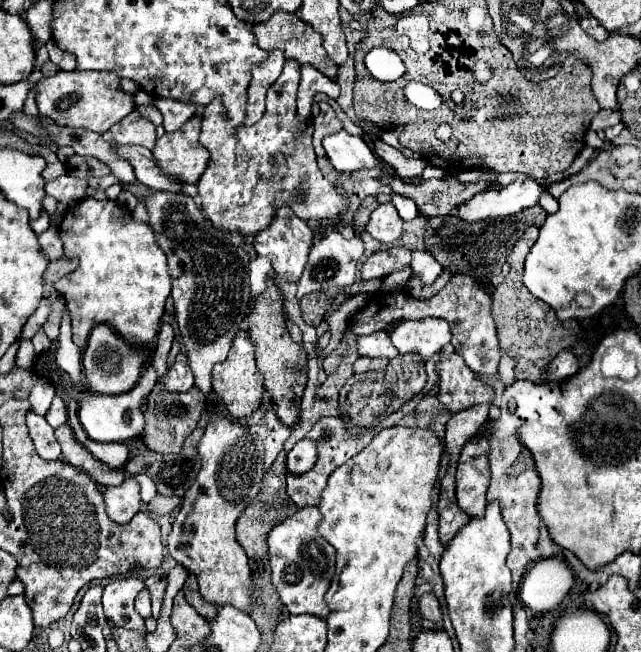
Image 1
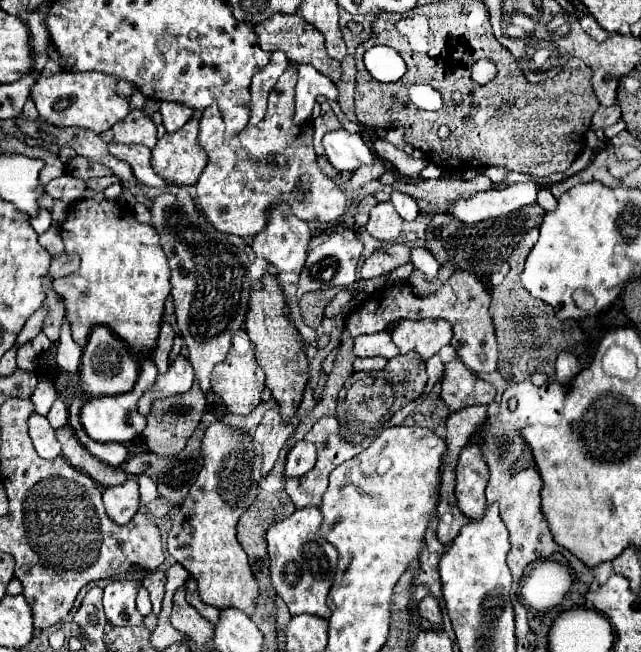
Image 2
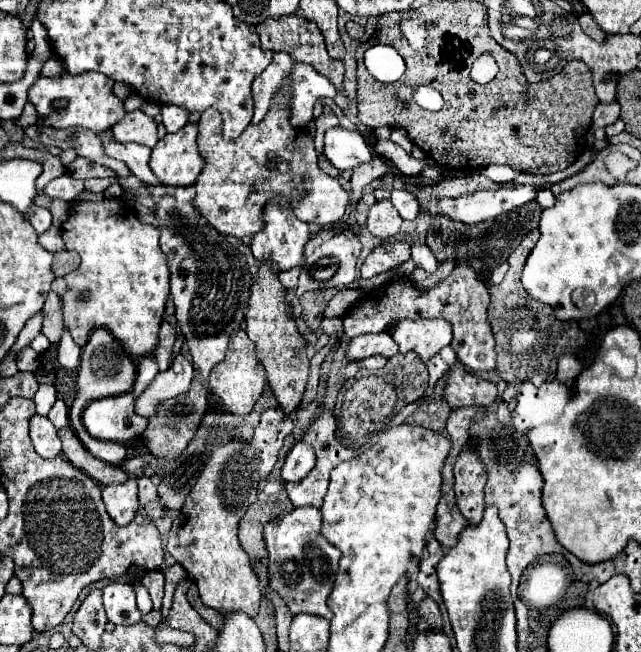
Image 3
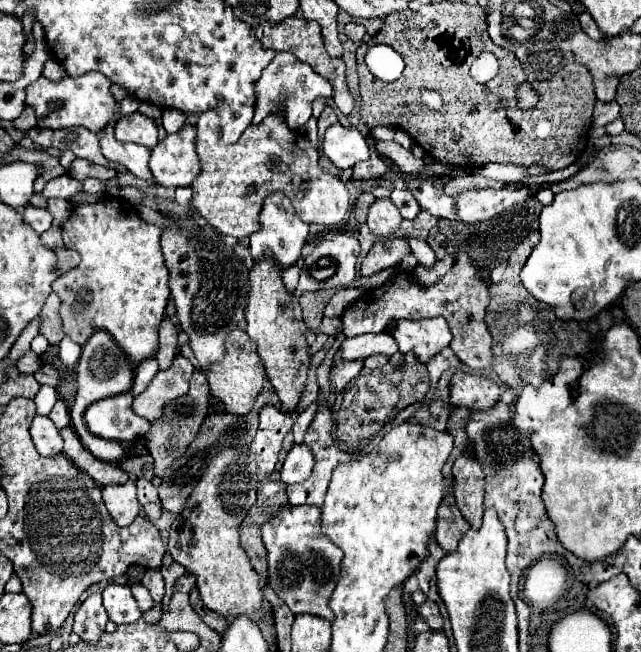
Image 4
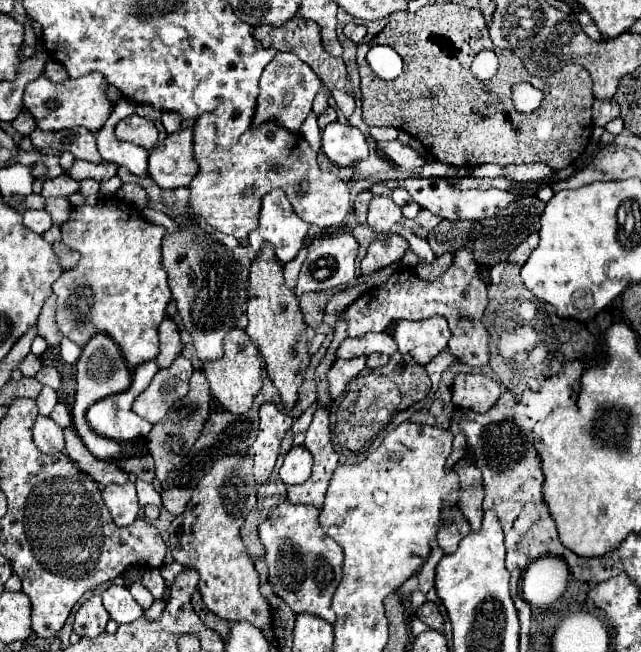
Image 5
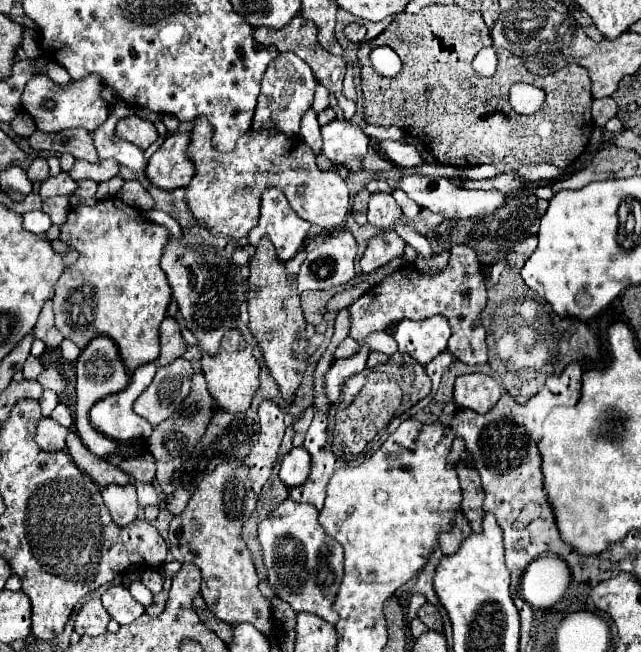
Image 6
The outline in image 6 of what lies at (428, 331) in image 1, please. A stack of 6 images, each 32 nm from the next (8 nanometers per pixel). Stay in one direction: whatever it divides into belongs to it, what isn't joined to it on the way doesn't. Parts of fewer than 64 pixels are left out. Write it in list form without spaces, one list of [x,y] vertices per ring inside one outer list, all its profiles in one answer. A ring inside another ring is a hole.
[[[432,316],[420,322],[402,320],[396,326],[394,338],[402,354],[410,354],[414,360],[426,366],[434,356],[446,350],[450,326],[444,316]]]

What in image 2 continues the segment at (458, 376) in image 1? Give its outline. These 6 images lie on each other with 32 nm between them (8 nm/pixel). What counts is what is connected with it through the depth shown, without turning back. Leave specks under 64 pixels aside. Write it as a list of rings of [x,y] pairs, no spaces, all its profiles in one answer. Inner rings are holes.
[[[454,356],[450,362],[444,362],[440,398],[452,412],[474,404],[492,404],[494,394],[496,388],[470,372],[458,356]]]

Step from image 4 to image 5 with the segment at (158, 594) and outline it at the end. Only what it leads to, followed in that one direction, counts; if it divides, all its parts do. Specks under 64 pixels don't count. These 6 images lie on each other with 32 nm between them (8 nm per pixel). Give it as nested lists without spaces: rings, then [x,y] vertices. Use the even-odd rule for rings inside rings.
[[[146,570],[142,576],[142,584],[152,592],[154,600],[160,600],[166,586],[164,586],[164,578],[160,576],[160,570]]]

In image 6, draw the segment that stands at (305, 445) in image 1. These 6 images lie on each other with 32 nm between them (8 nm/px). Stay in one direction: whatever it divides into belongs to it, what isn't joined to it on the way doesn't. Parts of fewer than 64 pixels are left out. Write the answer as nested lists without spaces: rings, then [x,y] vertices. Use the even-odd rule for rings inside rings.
[[[292,448],[284,458],[282,458],[282,466],[280,466],[280,480],[288,486],[300,486],[308,480],[310,476],[310,456],[304,448]]]

